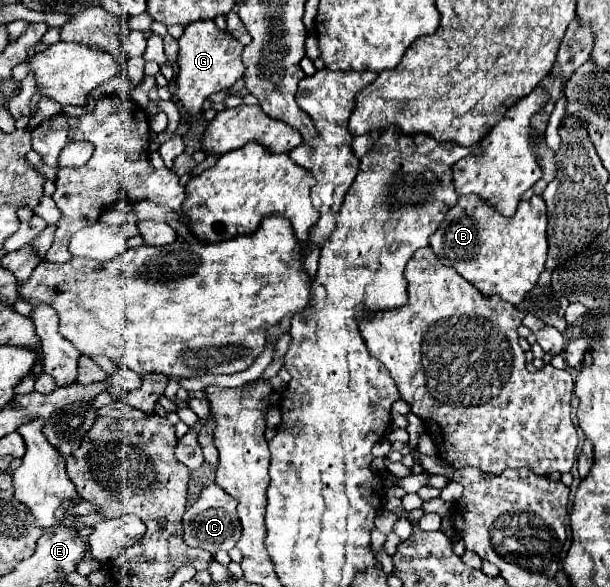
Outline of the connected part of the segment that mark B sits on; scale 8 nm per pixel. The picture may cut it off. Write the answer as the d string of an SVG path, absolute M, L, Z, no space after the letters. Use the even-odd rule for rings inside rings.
M477 196L459 198L457 204L449 210L439 228L431 234L429 246L443 266L455 268L467 282L471 282L483 296L501 296L513 306L525 300L525 294L537 284L539 274L545 270L547 256L547 208L541 196L533 196L529 202L521 202L513 218L505 218Z

